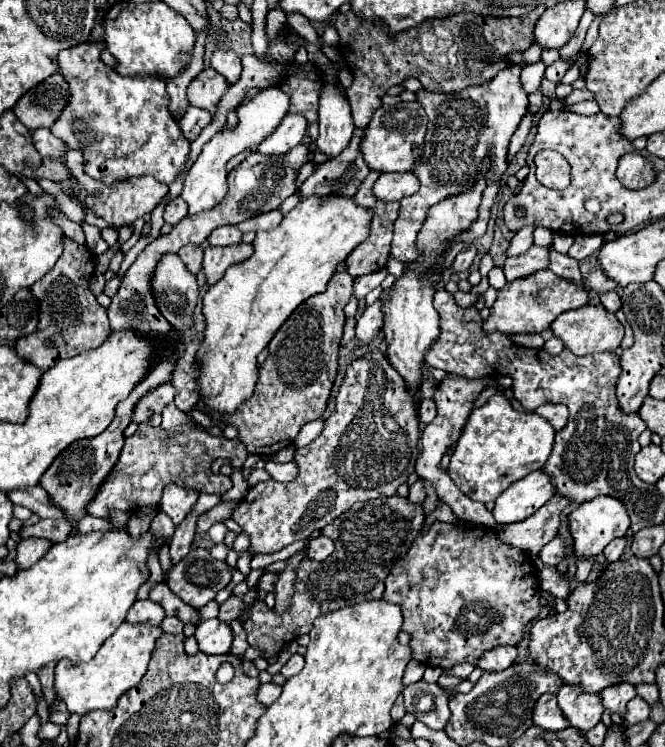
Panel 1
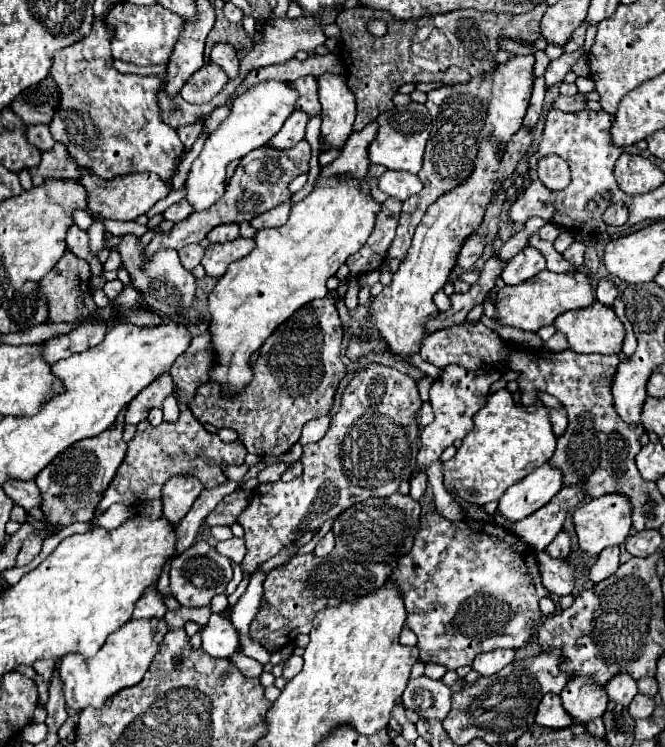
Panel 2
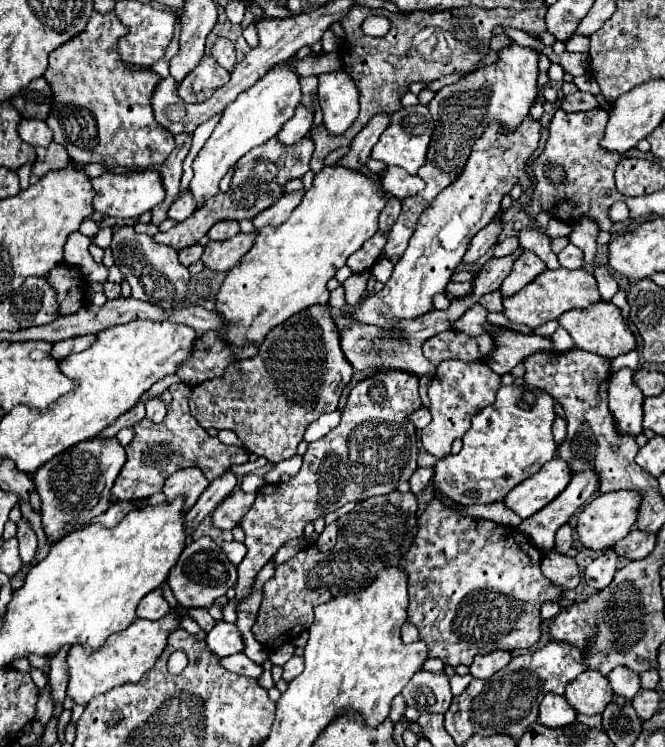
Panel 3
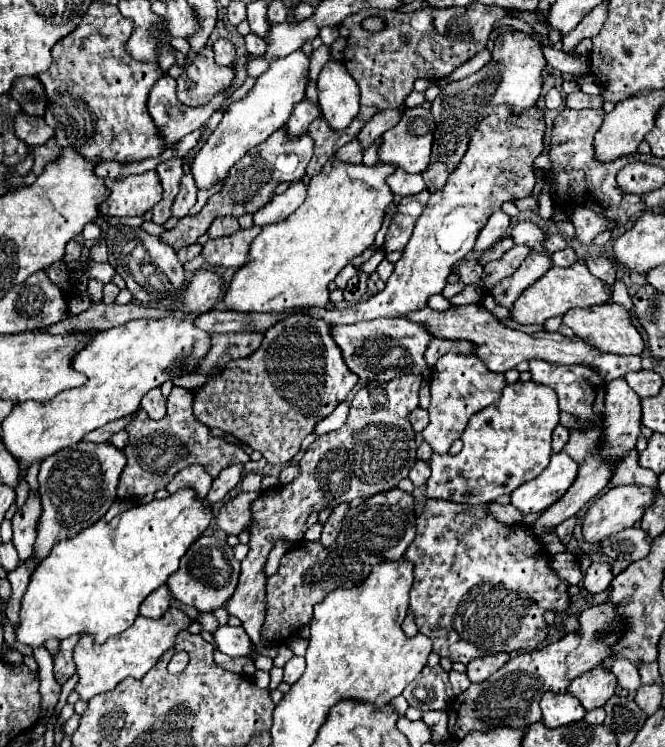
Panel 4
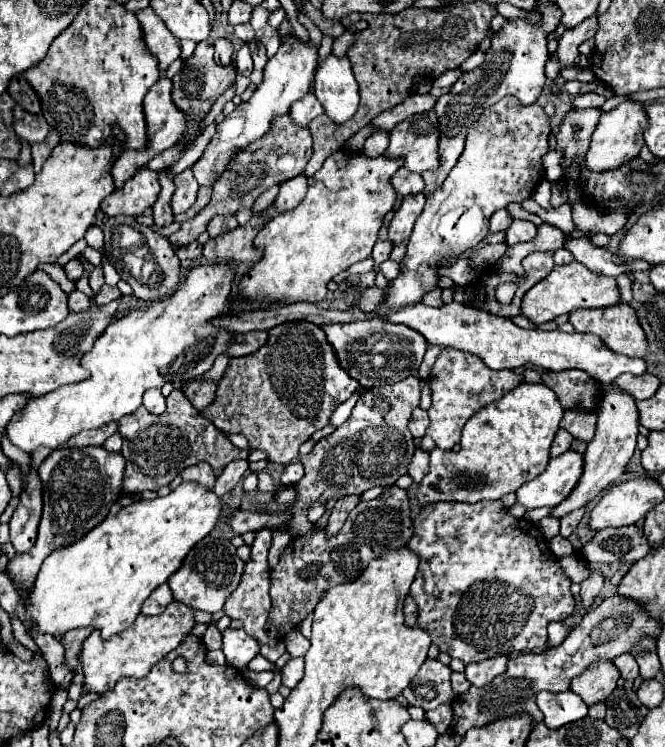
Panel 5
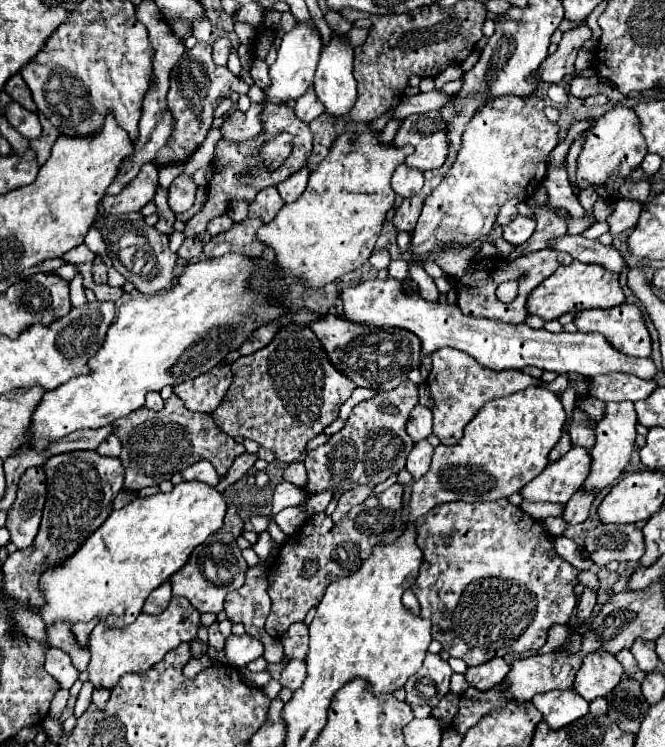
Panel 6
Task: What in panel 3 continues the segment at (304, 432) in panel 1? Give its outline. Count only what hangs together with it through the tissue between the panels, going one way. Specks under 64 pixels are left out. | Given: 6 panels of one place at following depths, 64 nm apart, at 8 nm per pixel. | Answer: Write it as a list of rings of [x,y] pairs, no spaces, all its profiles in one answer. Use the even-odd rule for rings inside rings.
[[[340,410],[332,412],[332,414],[324,414],[320,416],[316,422],[312,422],[304,434],[306,442],[314,442],[320,440],[322,436],[326,436],[332,428],[336,428],[336,422],[340,422]]]

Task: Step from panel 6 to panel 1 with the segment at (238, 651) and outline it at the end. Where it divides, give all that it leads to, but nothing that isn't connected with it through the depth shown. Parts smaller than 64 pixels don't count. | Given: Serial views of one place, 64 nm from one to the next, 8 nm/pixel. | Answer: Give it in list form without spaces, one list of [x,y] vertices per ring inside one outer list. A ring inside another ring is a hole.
[[[212,618],[204,620],[198,628],[194,638],[198,640],[200,652],[204,654],[226,654],[232,644],[232,630],[226,622]]]

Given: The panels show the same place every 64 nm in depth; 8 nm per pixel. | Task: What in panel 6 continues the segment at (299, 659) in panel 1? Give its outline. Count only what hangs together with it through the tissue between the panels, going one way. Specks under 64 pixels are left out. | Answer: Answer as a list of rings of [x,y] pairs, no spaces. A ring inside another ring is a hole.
[[[288,660],[286,668],[282,670],[280,684],[290,690],[298,690],[302,686],[304,678],[306,678],[306,662],[304,660]]]

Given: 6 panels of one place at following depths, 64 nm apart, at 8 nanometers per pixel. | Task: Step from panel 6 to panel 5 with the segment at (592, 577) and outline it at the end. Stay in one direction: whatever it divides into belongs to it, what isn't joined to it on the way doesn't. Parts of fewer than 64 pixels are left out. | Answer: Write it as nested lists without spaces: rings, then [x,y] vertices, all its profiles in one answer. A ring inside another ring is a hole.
[[[568,556],[568,558],[558,558],[560,562],[560,568],[564,570],[566,576],[570,576],[572,582],[582,582],[588,578],[588,566],[578,558],[578,556]]]

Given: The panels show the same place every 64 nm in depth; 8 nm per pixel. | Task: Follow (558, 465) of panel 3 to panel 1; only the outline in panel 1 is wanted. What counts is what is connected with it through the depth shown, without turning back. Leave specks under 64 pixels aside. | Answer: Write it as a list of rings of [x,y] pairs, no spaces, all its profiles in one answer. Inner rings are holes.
[[[536,470],[502,492],[492,510],[494,520],[498,524],[522,522],[524,518],[536,514],[538,508],[544,506],[552,496],[554,488],[550,478],[542,470]]]

